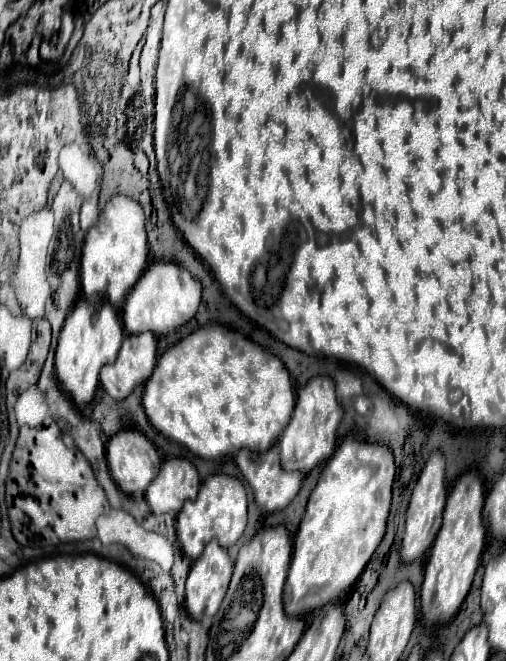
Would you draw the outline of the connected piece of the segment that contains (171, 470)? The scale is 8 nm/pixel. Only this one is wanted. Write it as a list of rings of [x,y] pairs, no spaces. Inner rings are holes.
[[[167,458],[149,484],[145,498],[153,514],[177,514],[185,500],[195,498],[199,484],[199,474],[189,460]]]

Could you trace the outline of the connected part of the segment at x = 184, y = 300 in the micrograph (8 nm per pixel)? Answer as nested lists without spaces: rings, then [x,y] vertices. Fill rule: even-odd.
[[[155,262],[143,272],[139,282],[127,294],[121,310],[123,326],[127,334],[141,334],[143,330],[167,334],[169,330],[175,330],[183,326],[187,320],[191,320],[197,312],[199,302],[201,302],[201,284],[189,274],[187,268],[175,262]]]

